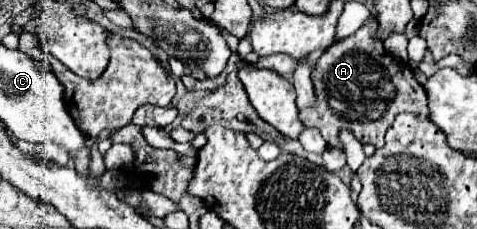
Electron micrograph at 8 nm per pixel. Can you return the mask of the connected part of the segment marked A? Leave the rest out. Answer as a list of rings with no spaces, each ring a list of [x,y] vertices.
[[[377,21],[363,23],[351,37],[329,47],[317,61],[311,79],[315,85],[315,105],[311,109],[301,109],[299,119],[307,127],[321,131],[327,147],[343,149],[339,131],[349,129],[359,143],[371,143],[377,149],[385,145],[383,137],[397,113],[409,111],[419,117],[427,117],[427,95],[423,85],[415,81],[413,71],[395,61],[373,35]]]

